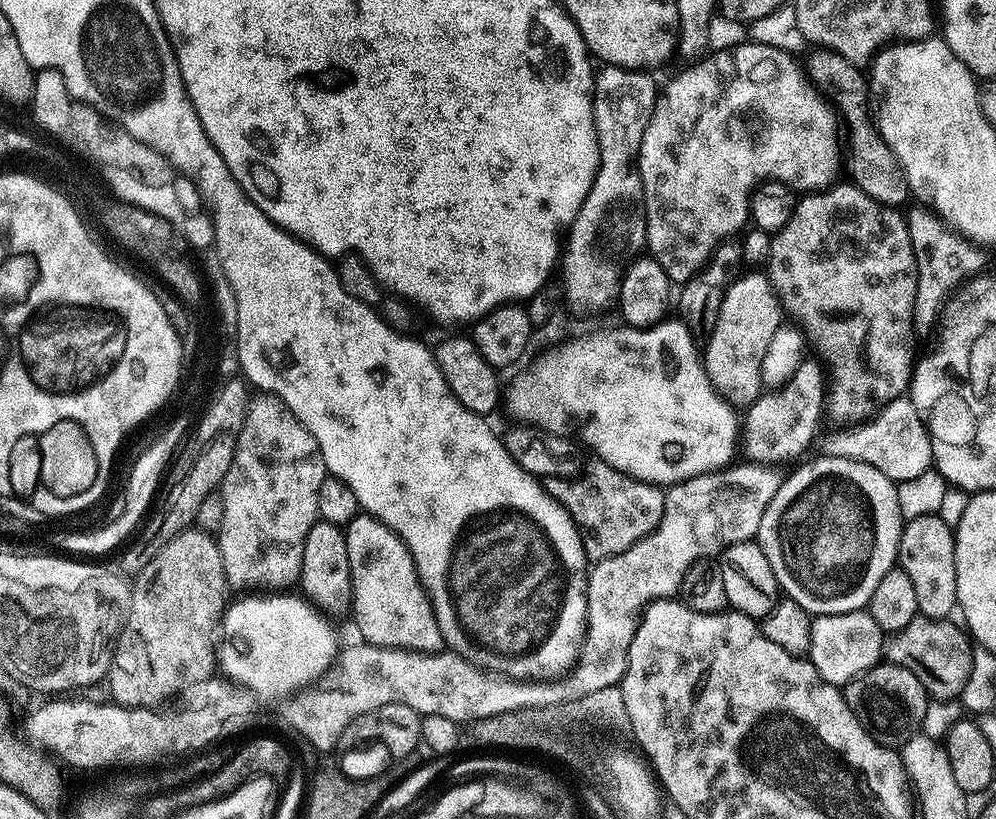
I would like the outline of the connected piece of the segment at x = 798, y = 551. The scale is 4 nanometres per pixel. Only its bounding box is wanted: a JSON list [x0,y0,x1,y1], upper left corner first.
[755,455,906,617]

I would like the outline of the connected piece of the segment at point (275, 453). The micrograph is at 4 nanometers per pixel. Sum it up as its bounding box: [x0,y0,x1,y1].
[218,394,326,590]

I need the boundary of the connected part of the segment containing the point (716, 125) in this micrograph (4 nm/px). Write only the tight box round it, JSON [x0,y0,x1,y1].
[640,42,842,286]

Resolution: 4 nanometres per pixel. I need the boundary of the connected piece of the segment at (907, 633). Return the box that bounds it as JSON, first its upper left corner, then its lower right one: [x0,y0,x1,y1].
[883,614,973,700]

